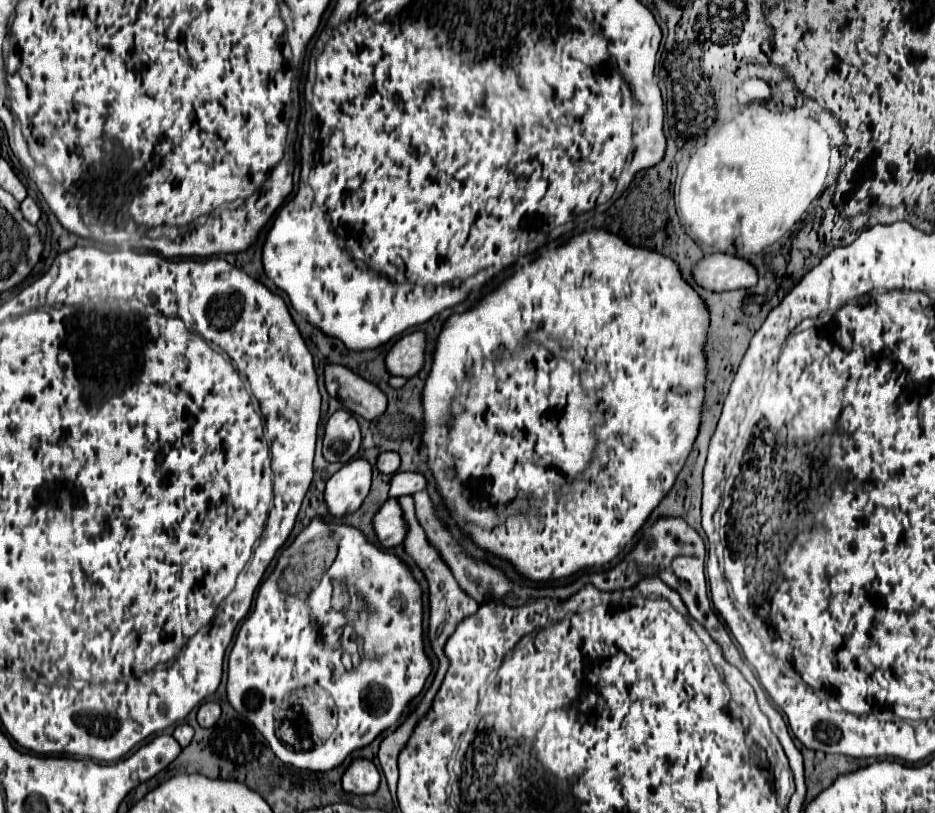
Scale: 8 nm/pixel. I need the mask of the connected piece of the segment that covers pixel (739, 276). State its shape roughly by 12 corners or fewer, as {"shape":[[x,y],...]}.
{"shape":[[724,252],[700,260],[694,276],[716,292],[752,288],[758,272]]}

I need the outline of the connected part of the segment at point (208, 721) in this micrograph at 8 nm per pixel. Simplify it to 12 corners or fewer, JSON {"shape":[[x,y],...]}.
{"shape":[[206,702],[198,710],[198,724],[210,728],[222,710],[216,702]]}

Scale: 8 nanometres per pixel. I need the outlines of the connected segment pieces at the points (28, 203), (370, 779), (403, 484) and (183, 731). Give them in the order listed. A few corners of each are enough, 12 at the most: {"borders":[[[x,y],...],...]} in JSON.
{"borders":[[[32,198],[20,204],[30,224],[40,220],[40,208]],[[354,758],[342,776],[352,794],[372,794],[380,784],[376,766]],[[396,472],[390,480],[390,498],[426,488],[416,472]],[[188,724],[174,730],[174,738],[182,748],[190,744],[194,730]]]}

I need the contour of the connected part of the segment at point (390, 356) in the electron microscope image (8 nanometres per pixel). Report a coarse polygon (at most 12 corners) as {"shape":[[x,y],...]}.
{"shape":[[412,332],[386,354],[392,376],[414,376],[424,364],[426,336]]}

